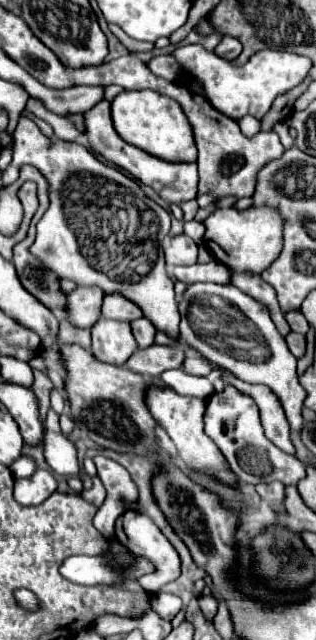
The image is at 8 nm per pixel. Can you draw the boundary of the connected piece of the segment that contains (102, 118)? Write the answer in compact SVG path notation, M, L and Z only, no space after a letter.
M102 100L100 104L96 104L92 110L88 110L86 114L86 136L88 136L88 144L90 148L102 156L102 160L106 162L114 162L120 170L128 172L130 176L134 176L138 182L154 188L164 200L168 202L184 202L184 200L192 200L198 194L198 170L196 170L196 162L168 162L162 158L156 158L128 142L124 142L118 132L112 126L112 116L110 116L110 102Z

